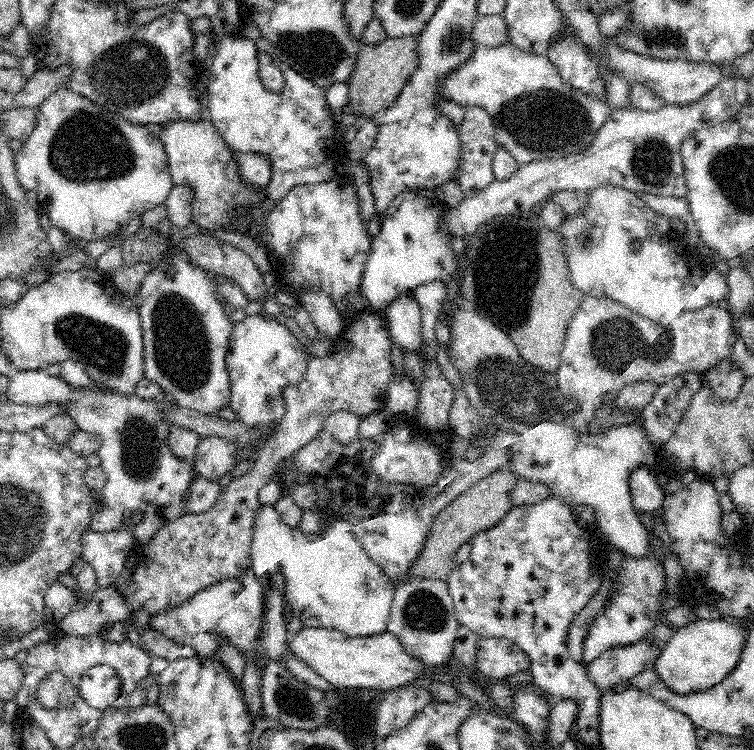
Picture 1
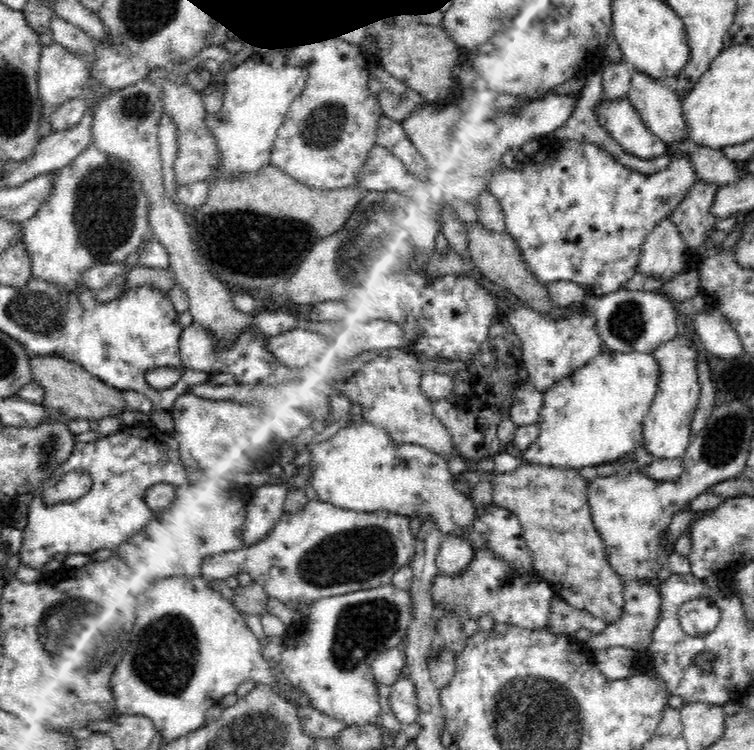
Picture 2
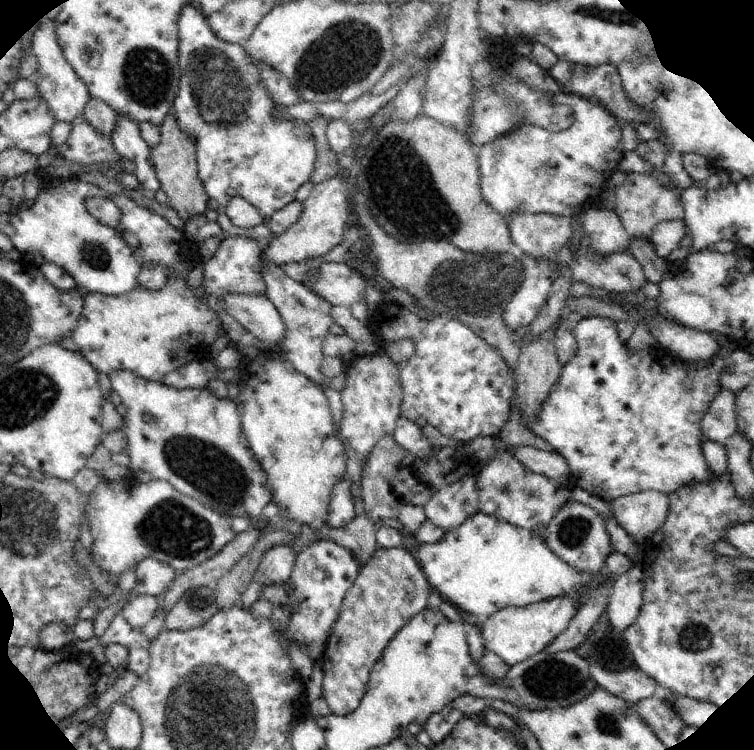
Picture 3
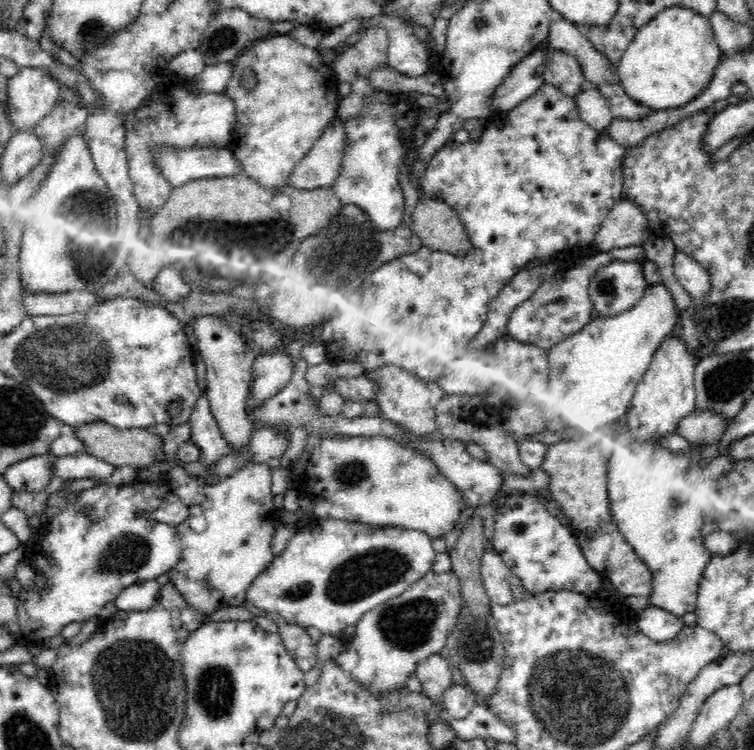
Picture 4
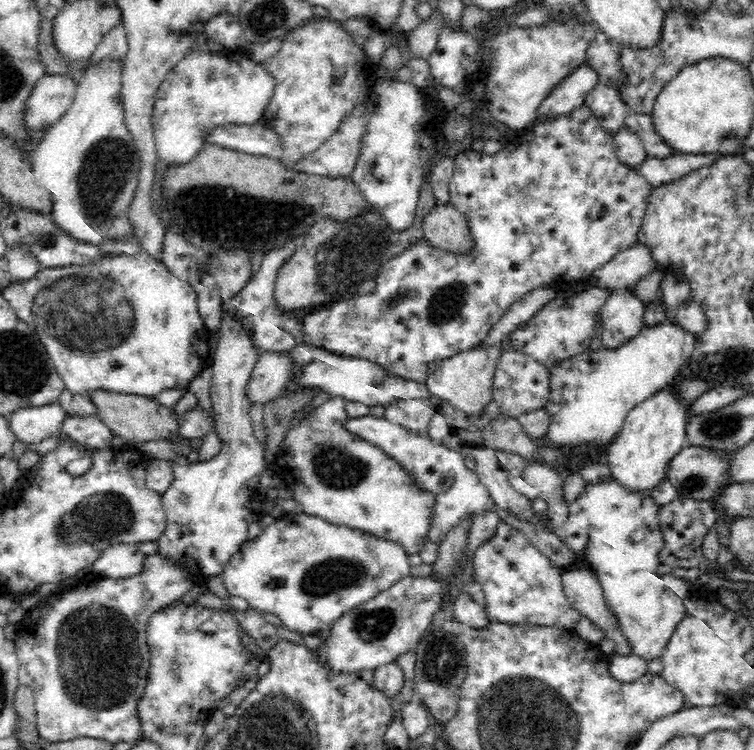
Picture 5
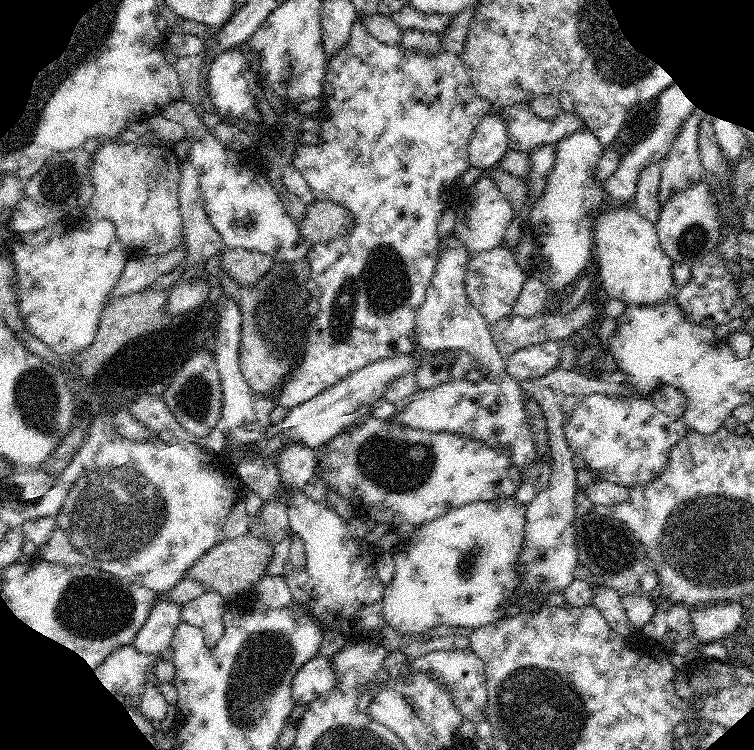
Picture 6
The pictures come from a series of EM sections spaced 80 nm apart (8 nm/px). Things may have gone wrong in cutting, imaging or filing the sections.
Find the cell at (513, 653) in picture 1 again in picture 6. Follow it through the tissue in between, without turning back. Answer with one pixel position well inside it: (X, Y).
(489, 144)

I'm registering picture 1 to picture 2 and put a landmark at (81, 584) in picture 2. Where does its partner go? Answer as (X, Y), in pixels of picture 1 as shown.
(179, 81)

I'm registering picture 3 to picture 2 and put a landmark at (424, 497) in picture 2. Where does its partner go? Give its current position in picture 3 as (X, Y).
(307, 490)

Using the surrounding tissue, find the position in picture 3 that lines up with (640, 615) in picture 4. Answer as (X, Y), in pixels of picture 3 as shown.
(310, 720)

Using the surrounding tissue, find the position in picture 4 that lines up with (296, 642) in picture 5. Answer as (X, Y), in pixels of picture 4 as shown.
(332, 648)

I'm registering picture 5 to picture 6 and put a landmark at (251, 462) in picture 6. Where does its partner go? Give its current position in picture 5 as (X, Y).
(227, 358)

